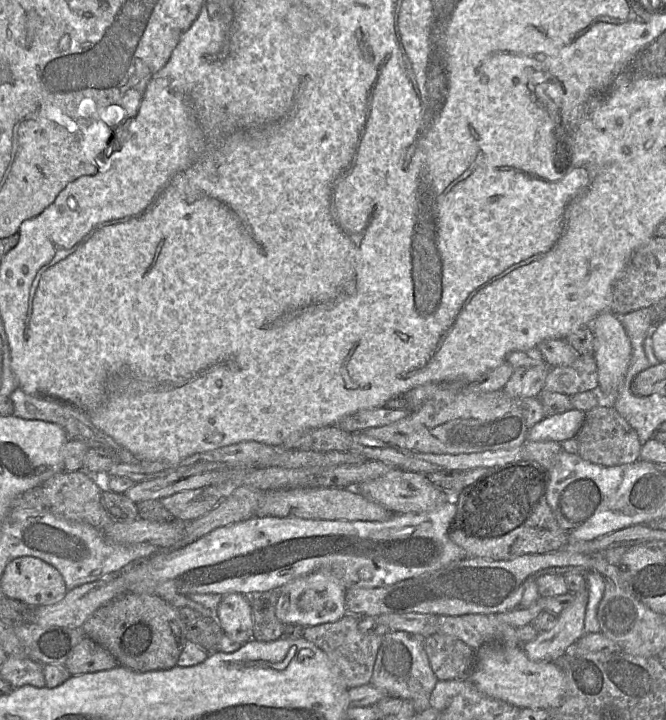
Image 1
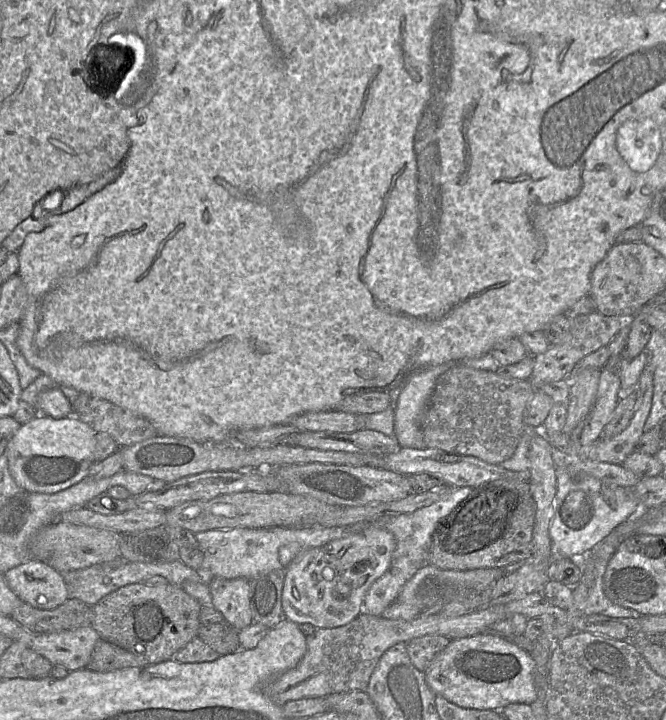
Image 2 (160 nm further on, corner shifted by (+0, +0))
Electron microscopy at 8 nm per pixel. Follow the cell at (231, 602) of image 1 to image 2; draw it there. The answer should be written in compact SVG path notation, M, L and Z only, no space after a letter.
M211 577L209 581L209 588L213 606L223 614L225 623L234 627L238 631L253 623L248 579L225 579L220 577Z

